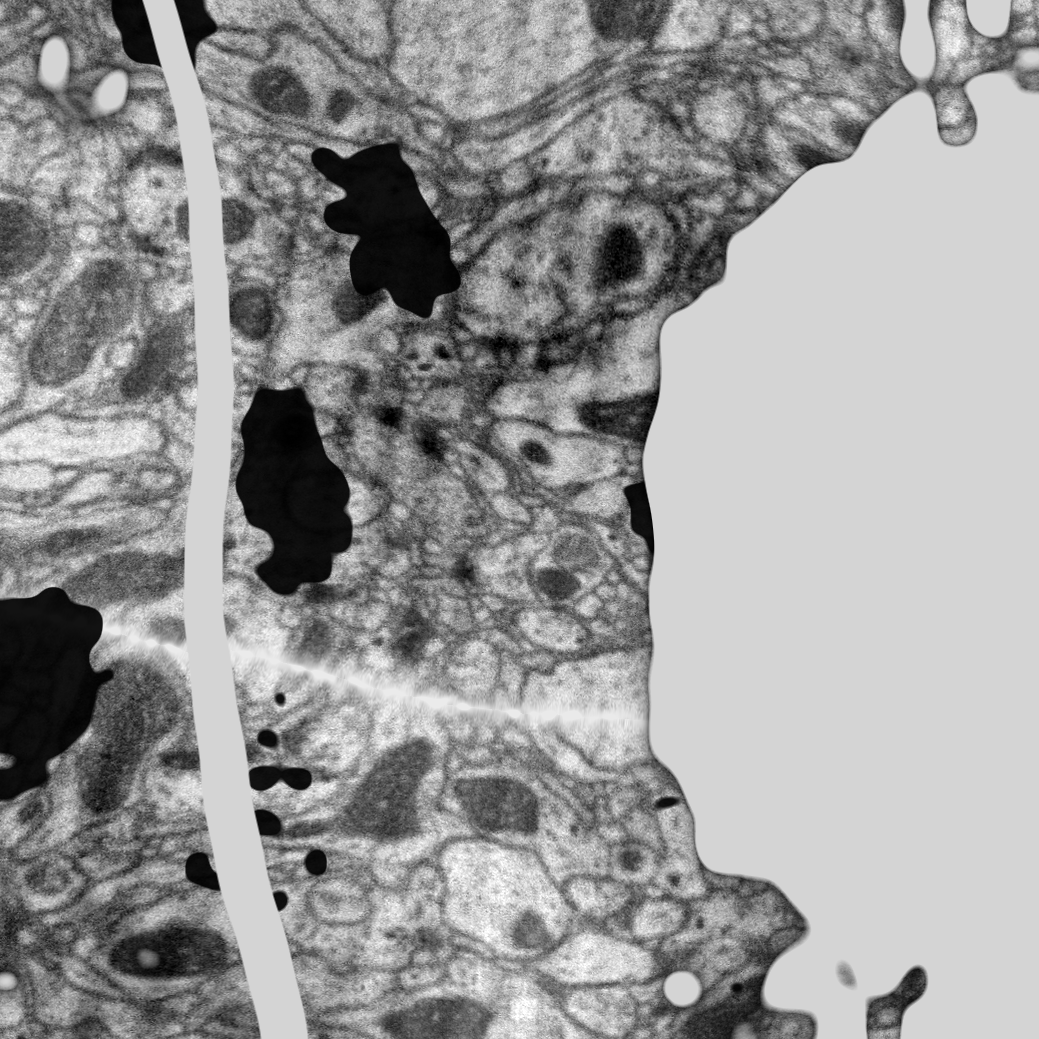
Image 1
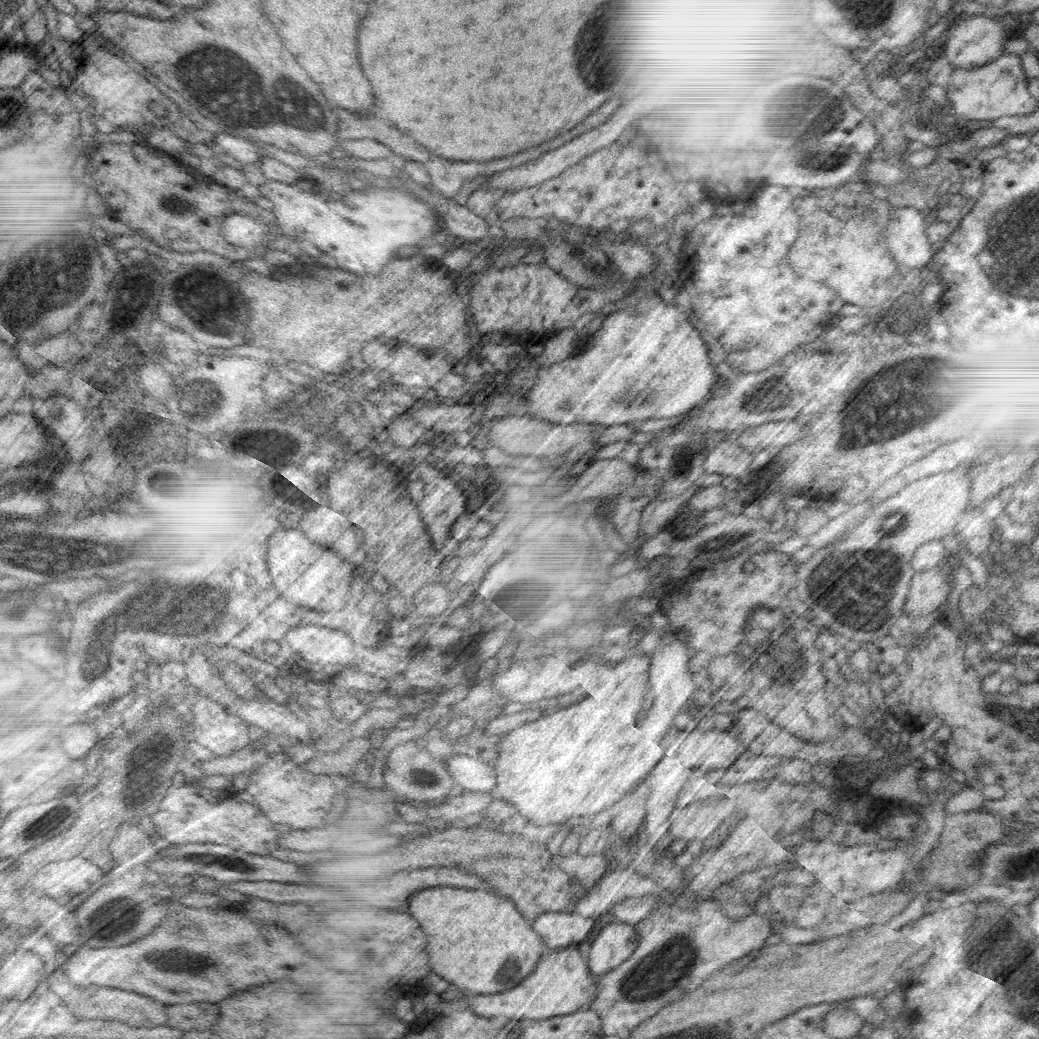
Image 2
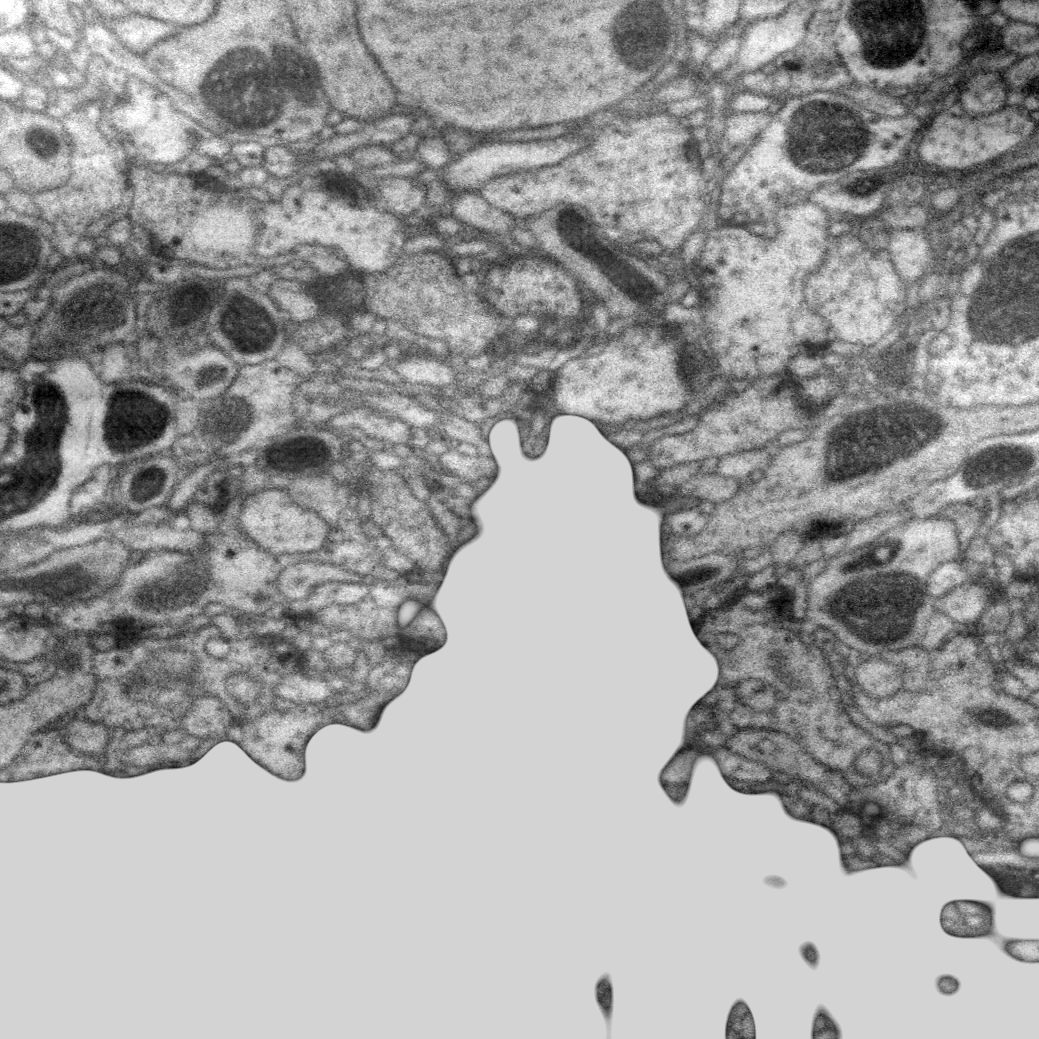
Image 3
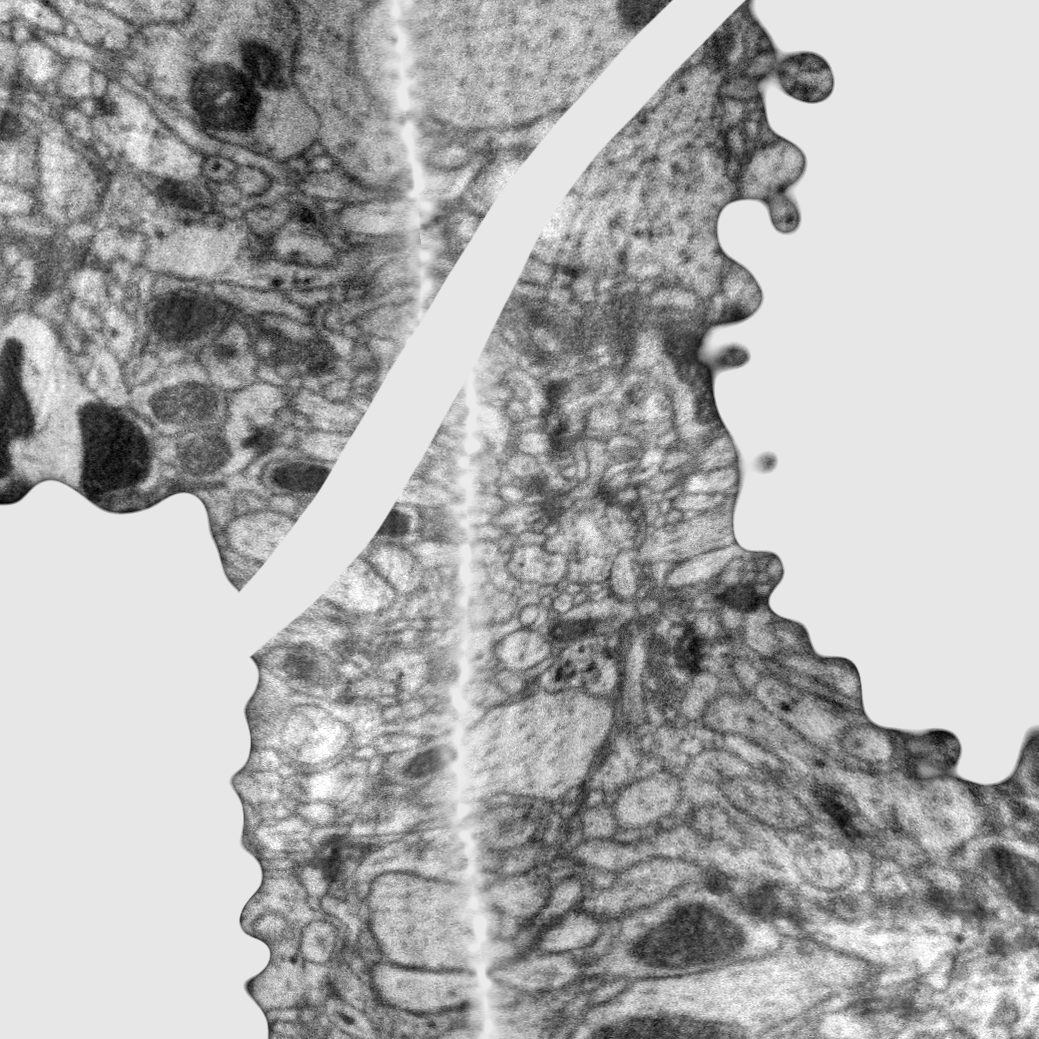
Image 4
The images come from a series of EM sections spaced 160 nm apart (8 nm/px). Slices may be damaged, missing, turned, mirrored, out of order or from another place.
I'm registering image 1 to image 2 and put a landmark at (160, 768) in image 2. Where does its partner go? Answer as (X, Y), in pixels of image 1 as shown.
(125, 750)

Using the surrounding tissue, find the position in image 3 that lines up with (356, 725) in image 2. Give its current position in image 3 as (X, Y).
(347, 662)

